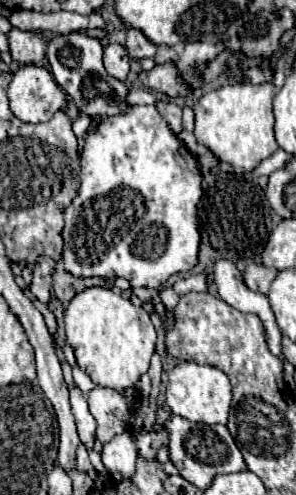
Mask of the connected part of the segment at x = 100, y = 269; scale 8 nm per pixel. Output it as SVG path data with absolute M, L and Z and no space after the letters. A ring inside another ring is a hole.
M135 105L125 115L101 121L85 137L81 151L81 189L65 209L65 271L75 277L125 277L131 287L159 289L171 275L189 271L197 265L201 239L197 229L197 203L201 193L201 171L197 159L175 137L155 105Z

